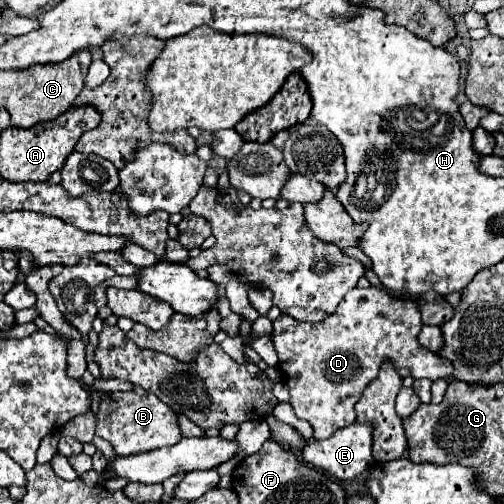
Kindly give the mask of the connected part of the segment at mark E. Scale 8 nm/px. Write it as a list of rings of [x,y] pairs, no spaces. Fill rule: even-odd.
[[[351,424],[347,428],[337,430],[335,434],[331,434],[327,440],[315,440],[311,444],[307,444],[303,448],[303,462],[319,468],[323,472],[329,472],[333,478],[337,480],[351,480],[355,476],[359,476],[361,472],[365,472],[369,468],[369,464],[373,462],[371,458],[371,424]]]

